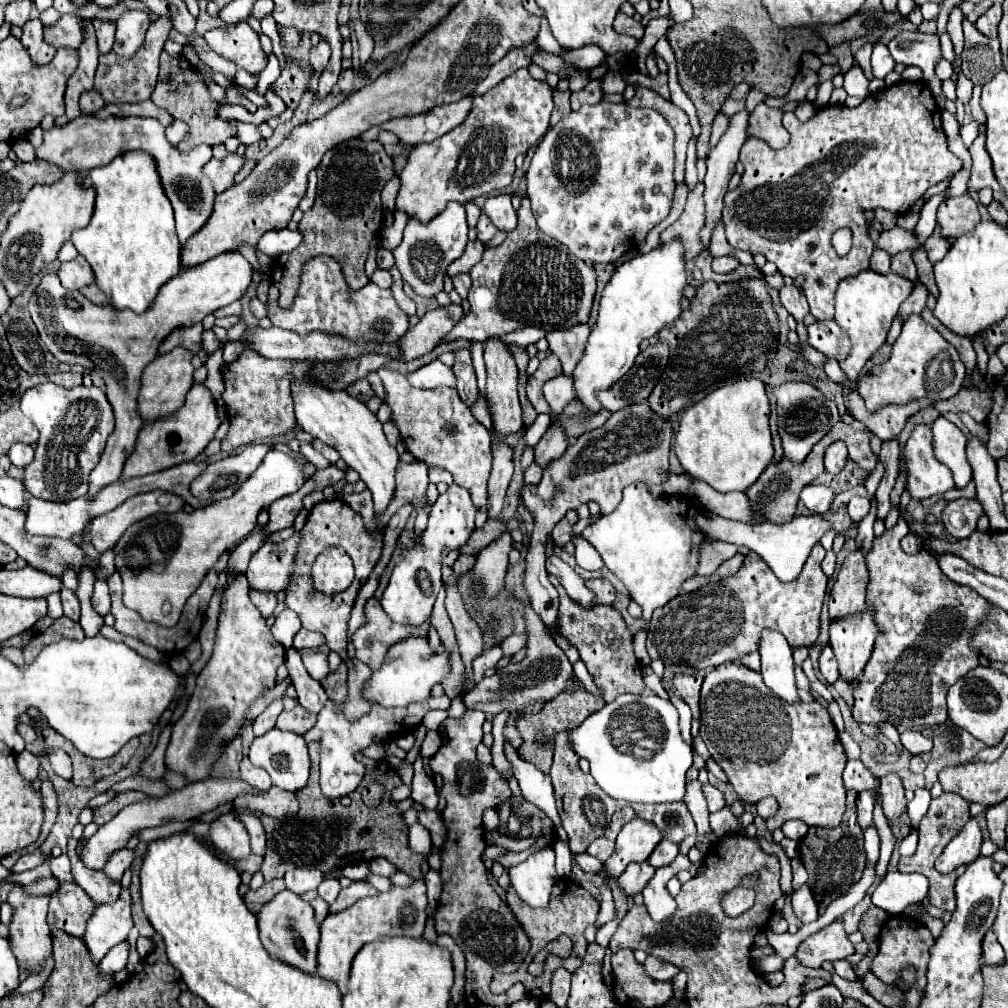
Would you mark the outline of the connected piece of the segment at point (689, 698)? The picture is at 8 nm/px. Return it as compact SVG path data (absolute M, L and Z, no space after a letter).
M677 674L673 678L675 692L689 704L689 708L693 712L693 728L691 728L693 736L699 734L699 692L701 692L701 682L703 682L701 676Z

